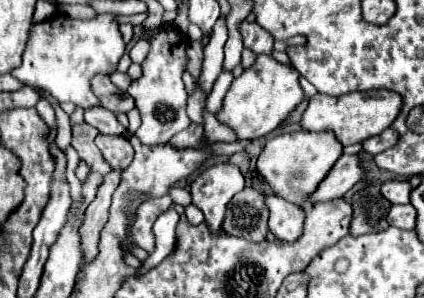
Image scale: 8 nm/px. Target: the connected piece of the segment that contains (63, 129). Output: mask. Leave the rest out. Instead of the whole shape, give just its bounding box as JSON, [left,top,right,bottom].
[36,88,72,152]

